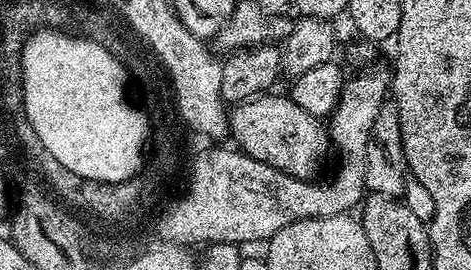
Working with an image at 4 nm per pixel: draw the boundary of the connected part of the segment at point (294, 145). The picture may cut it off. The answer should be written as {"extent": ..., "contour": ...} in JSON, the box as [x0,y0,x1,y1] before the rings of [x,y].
{"extent":[228,92,331,179],"contour":[[[277,92],[236,103],[229,114],[228,133],[246,156],[295,178],[316,179],[325,153],[331,150],[330,133],[322,119],[303,112],[292,98],[280,98]]]}

